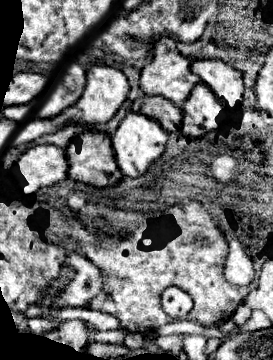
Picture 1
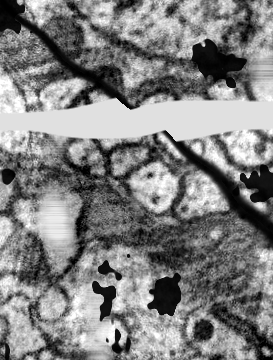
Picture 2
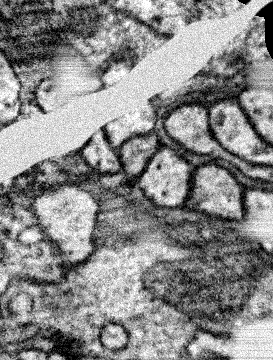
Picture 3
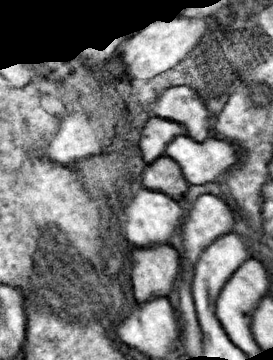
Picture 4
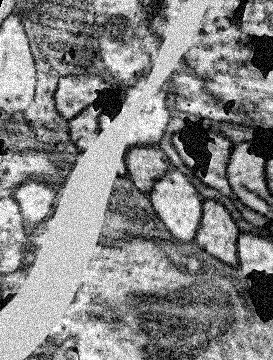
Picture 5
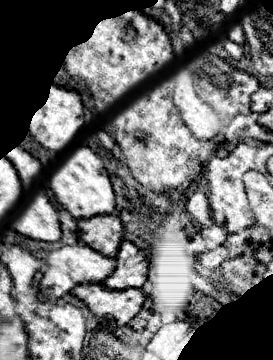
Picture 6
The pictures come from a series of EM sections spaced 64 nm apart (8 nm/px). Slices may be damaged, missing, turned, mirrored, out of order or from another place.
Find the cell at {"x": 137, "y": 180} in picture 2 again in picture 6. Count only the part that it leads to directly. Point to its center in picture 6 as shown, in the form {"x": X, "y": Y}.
{"x": 80, "y": 183}

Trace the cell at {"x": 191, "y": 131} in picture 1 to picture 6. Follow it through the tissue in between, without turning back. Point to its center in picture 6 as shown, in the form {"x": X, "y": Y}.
{"x": 131, "y": 271}

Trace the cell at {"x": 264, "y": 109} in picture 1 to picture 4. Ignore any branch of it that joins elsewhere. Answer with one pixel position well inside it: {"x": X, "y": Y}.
{"x": 162, "y": 44}

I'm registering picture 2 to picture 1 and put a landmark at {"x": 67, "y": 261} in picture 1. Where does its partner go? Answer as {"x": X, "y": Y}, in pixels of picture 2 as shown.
{"x": 225, "y": 301}

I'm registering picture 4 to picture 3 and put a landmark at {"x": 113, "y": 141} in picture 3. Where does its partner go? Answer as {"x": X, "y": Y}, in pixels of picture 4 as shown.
{"x": 168, "y": 146}

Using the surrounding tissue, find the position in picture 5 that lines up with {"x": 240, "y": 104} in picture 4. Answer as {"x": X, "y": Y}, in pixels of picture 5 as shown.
{"x": 110, "y": 50}

